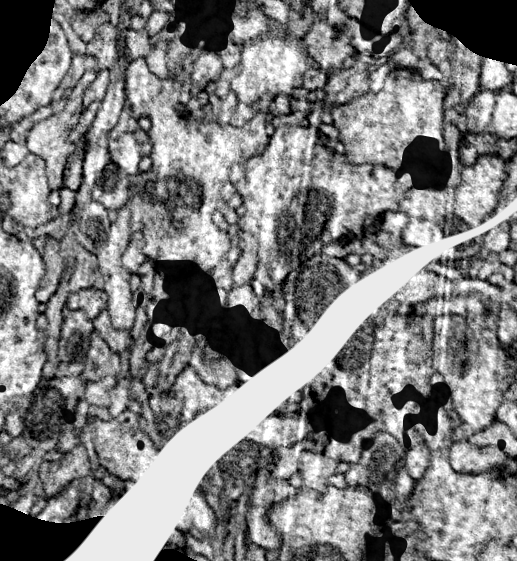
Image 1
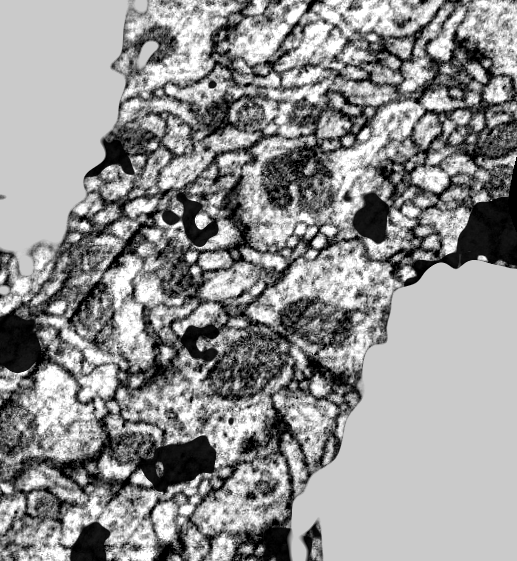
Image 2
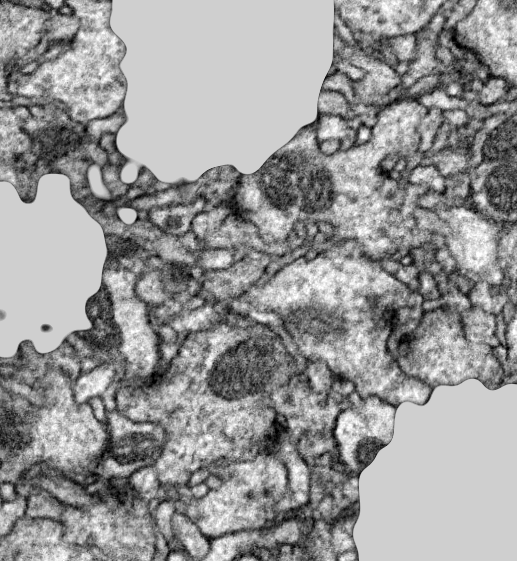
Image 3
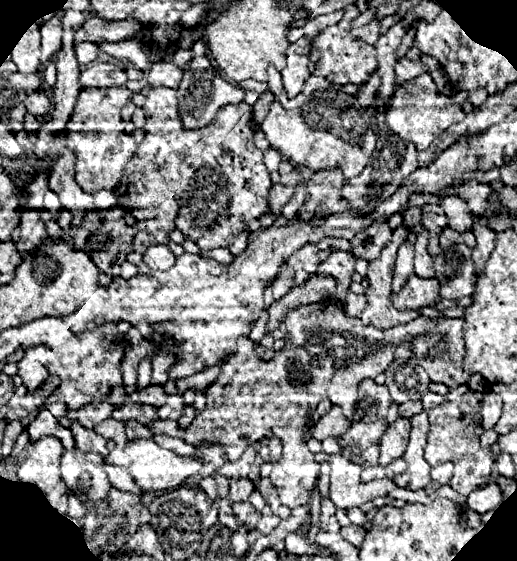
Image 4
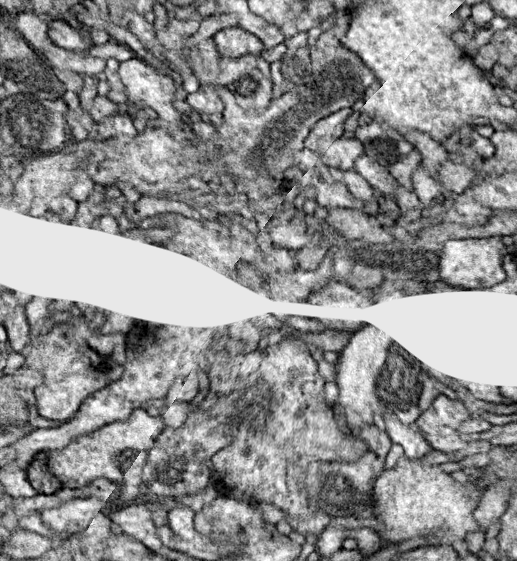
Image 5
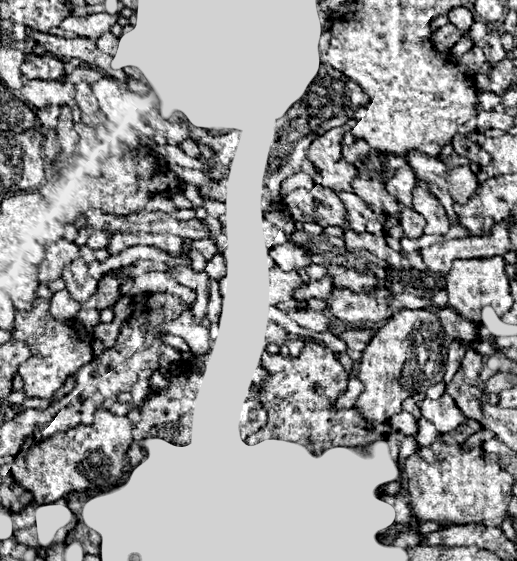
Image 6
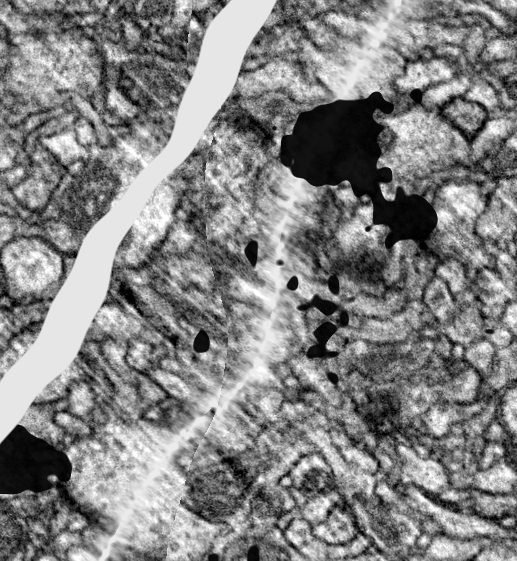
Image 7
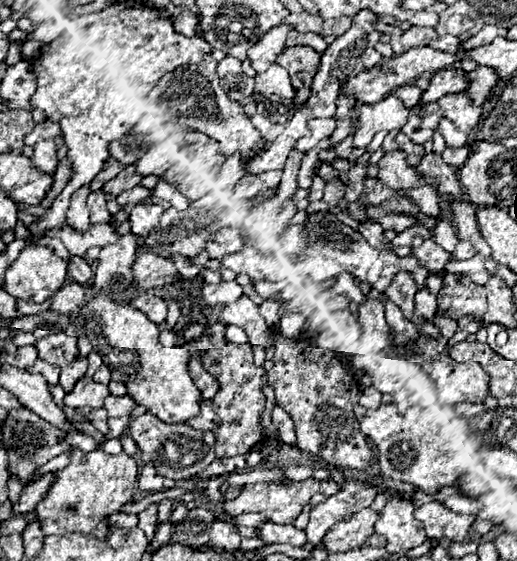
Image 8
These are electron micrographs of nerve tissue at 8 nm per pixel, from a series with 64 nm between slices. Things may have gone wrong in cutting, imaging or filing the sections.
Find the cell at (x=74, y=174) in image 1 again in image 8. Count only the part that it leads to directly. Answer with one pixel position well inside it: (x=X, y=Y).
(x=301, y=63)

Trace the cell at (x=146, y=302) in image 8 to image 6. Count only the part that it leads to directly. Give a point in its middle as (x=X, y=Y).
(x=357, y=339)

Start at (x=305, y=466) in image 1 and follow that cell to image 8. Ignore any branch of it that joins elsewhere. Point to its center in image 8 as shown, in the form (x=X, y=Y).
(x=88, y=393)

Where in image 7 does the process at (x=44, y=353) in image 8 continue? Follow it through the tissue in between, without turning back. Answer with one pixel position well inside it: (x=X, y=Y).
(x=45, y=175)

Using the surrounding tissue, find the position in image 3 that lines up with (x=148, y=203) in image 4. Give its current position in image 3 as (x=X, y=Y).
(x=255, y=416)

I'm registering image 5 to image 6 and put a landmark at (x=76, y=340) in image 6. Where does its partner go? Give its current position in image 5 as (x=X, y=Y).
(x=90, y=368)

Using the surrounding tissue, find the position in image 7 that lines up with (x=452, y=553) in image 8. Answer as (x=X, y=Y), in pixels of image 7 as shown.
(x=433, y=45)

